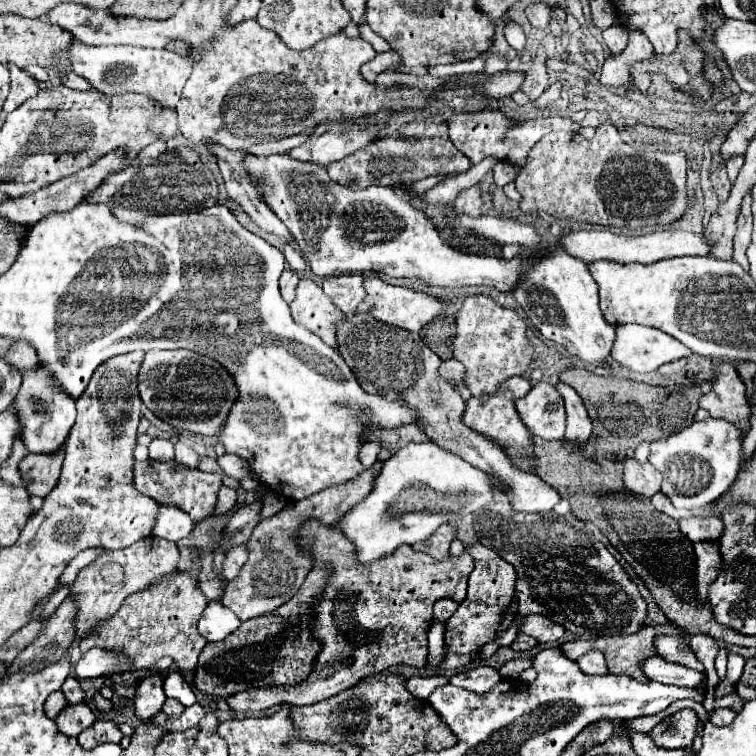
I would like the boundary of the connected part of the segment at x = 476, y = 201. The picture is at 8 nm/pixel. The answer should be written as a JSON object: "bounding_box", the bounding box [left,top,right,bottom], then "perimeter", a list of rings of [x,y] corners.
{"bounding_box":[453,184,483,216],"perimeter":[[[479,184],[461,190],[459,196],[457,196],[457,200],[453,202],[453,206],[455,206],[455,210],[461,210],[461,212],[467,212],[467,214],[473,214],[473,216],[481,214],[483,200],[481,200],[481,188],[479,188]]]}

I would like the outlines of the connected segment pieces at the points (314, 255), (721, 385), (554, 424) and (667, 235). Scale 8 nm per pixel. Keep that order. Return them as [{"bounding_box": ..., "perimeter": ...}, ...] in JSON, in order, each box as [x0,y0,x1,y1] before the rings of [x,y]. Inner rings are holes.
[{"bounding_box":[243,154,519,292],"perimeter":[[[247,154],[243,168],[251,176],[257,192],[265,204],[277,214],[277,218],[289,228],[295,242],[299,244],[303,258],[309,268],[319,276],[329,276],[335,272],[383,272],[387,276],[399,278],[421,278],[429,284],[439,284],[445,288],[463,288],[463,286],[495,286],[501,292],[511,292],[519,280],[519,260],[513,258],[503,262],[501,258],[473,256],[463,254],[449,246],[441,232],[429,222],[429,218],[415,210],[409,200],[399,198],[389,186],[369,186],[365,190],[351,190],[333,182],[325,168],[315,162],[299,162],[285,154],[273,156],[253,156]]]},{"bounding_box":[699,364,749,434],"perimeter":[[[731,364],[717,368],[713,390],[699,400],[713,418],[733,422],[743,434],[749,432],[749,404],[745,398],[745,384]]]},{"bounding_box":[515,384,565,440],"perimeter":[[[533,384],[531,392],[515,402],[515,408],[521,422],[533,436],[539,436],[543,440],[565,438],[565,404],[553,384]]]},{"bounding_box":[561,228,711,264],"perimeter":[[[667,228],[643,236],[623,236],[623,234],[613,234],[609,230],[601,232],[571,232],[569,236],[561,238],[563,248],[581,258],[585,264],[597,260],[597,258],[609,258],[617,262],[657,262],[665,258],[675,258],[675,256],[711,256],[711,244],[707,240],[705,232],[687,232],[687,230],[677,230],[677,228]]]}]

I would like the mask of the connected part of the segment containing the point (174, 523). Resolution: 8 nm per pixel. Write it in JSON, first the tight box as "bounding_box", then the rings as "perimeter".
{"bounding_box":[153,506,195,542],"perimeter":[[[161,506],[161,514],[157,518],[157,526],[153,528],[153,534],[177,542],[177,540],[185,538],[193,528],[195,528],[195,524],[185,512],[177,510],[177,508]]]}

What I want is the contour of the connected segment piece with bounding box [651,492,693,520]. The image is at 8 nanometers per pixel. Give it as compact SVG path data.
M657 492L657 494L651 498L651 502L653 502L653 506L655 506L659 512L663 512L663 514L675 518L675 520L693 514L693 512L689 512L689 510L677 510L677 508L673 508L673 504L669 502L669 498L667 498L663 492Z

